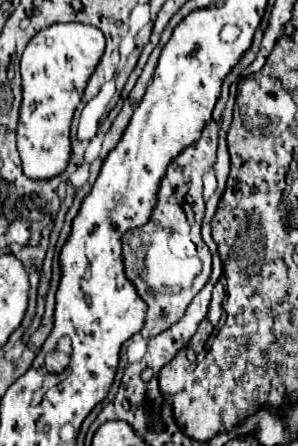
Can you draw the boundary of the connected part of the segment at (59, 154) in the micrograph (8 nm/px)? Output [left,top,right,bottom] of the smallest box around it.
[17,24,105,180]

